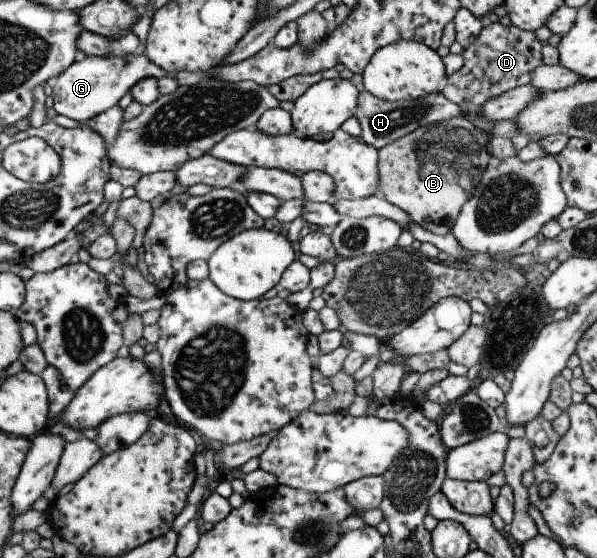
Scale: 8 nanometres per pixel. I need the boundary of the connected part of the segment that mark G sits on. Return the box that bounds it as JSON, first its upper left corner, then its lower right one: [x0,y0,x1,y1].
[51,51,219,122]

